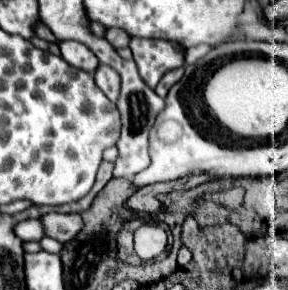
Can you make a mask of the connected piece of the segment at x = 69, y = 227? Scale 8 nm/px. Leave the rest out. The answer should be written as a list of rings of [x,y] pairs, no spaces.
[[[50,212],[40,218],[44,224],[46,236],[58,242],[70,242],[82,230],[82,216],[80,214],[58,214]]]

